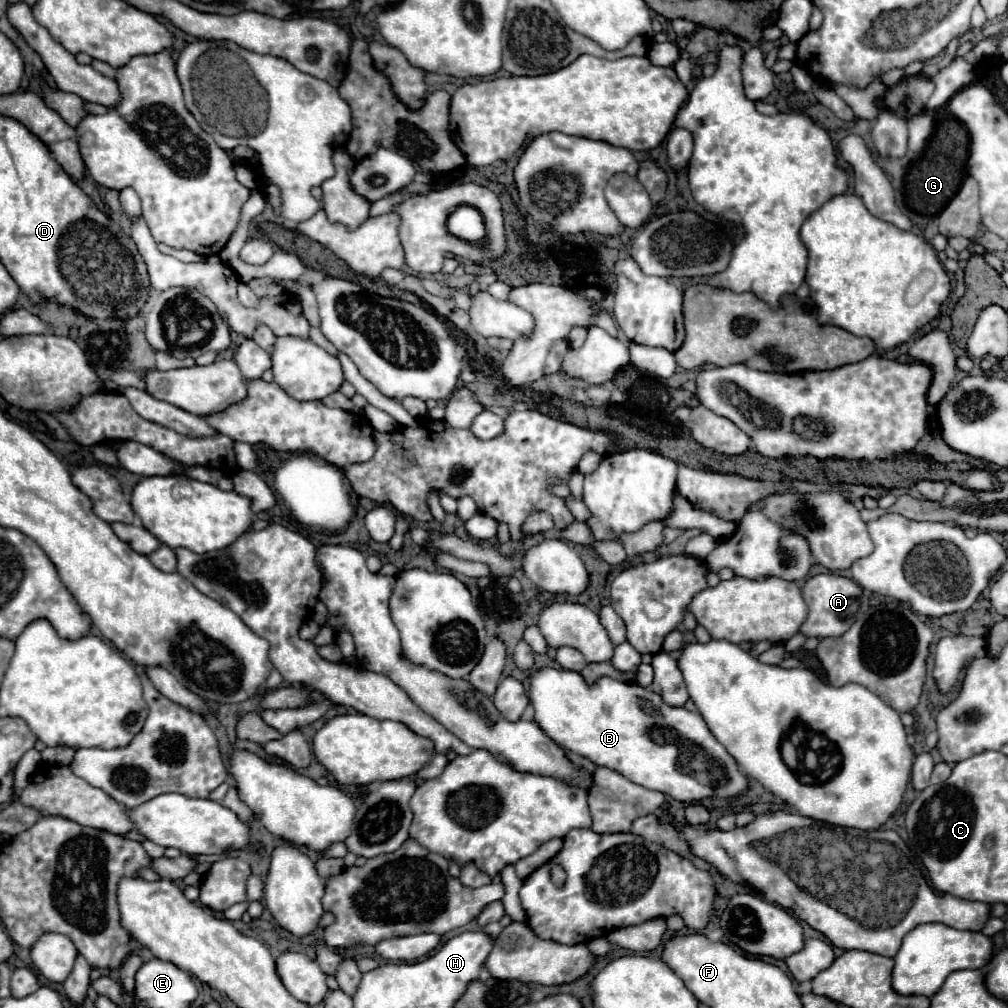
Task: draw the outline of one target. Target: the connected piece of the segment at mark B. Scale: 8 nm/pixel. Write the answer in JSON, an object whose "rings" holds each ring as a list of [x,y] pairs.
{"rings":[[[546,667],[532,675],[530,703],[544,733],[560,747],[588,757],[598,767],[608,767],[632,783],[666,793],[676,801],[696,803],[706,797],[730,799],[746,793],[750,787],[748,777],[738,769],[734,757],[728,755],[728,751],[714,739],[700,713],[690,713],[684,707],[670,707],[660,699],[658,693],[648,691],[636,683],[622,683],[610,677],[602,677],[598,683],[588,685],[576,671]]]}

